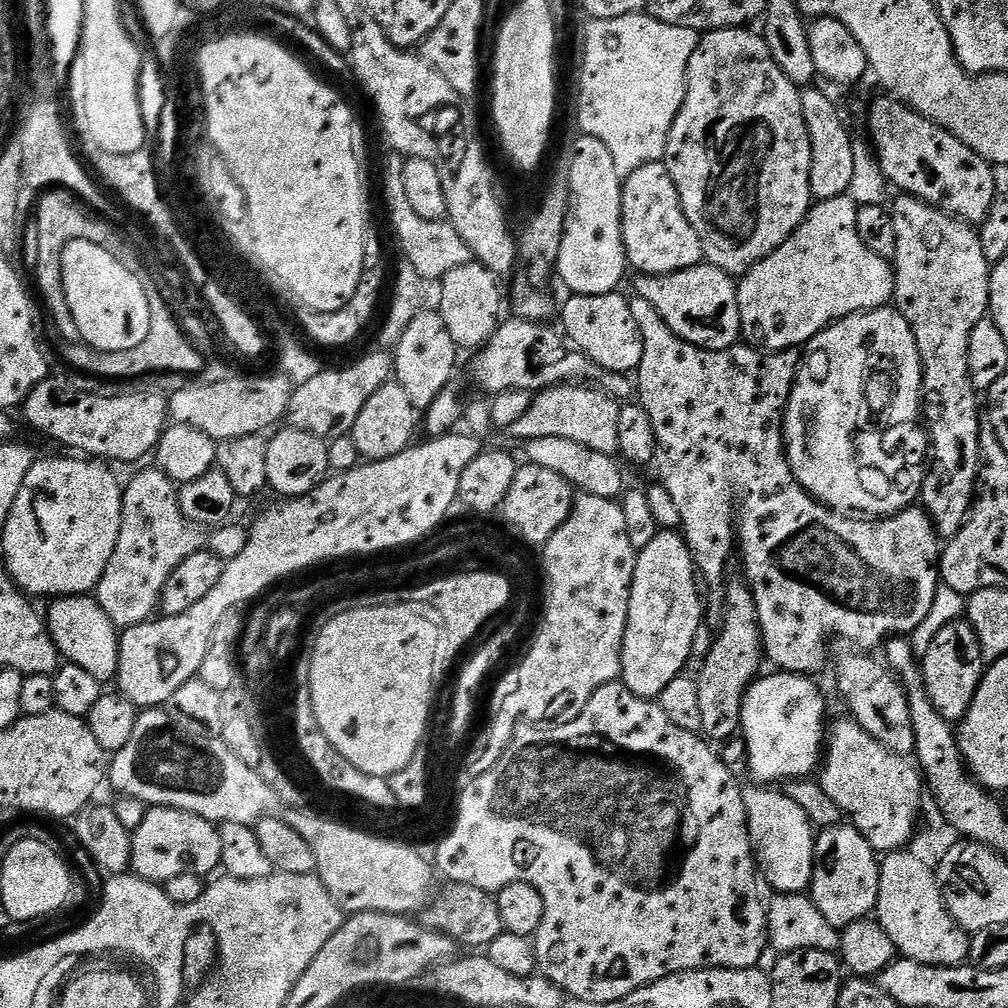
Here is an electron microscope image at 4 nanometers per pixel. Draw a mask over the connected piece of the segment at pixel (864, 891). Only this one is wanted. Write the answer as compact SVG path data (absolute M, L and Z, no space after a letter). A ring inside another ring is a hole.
M842 822L833 828L825 828L816 836L810 899L830 926L843 930L854 922L871 917L876 911L879 885L878 854L851 823Z

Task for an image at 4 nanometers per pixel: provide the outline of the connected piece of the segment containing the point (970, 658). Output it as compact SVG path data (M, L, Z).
M957 618L951 624L942 626L930 642L930 650L922 657L924 685L934 710L949 722L959 722L970 710L974 694L986 671L985 658L980 652L980 643L972 625Z

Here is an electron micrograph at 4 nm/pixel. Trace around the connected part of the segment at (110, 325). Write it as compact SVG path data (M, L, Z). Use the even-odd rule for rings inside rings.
M75 240L66 246L60 259L60 277L64 280L64 296L68 299L70 314L80 331L79 339L87 347L95 348L98 352L117 352L118 350L134 350L138 342L150 334L152 315L150 308L153 301L150 292L142 290L142 282L130 274L130 270L120 259L102 250L102 246L94 246L94 242Z

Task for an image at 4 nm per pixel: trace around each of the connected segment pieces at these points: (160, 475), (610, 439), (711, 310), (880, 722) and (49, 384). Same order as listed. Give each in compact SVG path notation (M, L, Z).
M151 467L134 473L132 481L123 485L122 526L118 530L118 542L114 546L114 554L110 554L106 562L102 578L94 589L96 603L102 606L104 613L120 630L145 623L157 611L166 580L174 574L174 570L177 570L186 558L196 552L203 552L206 548L205 529L199 524L191 524L182 514L177 485L165 472L161 472L159 467Z
M580 382L558 384L554 388L545 388L543 392L537 392L531 397L526 414L522 414L522 418L518 418L518 422L512 424L510 435L519 442L536 438L566 438L581 443L582 446L589 447L590 450L596 450L599 454L612 456L620 451L618 446L618 414L620 409L621 405L603 390L585 386Z
M701 262L665 276L637 275L636 293L639 299L650 302L654 310L670 326L678 338L711 352L737 347L740 335L737 281L722 269Z
M856 654L852 660L852 672L840 672L836 676L836 688L842 699L848 703L851 719L870 734L886 750L896 756L911 757L916 751L914 746L914 728L910 718L908 693L898 683L895 675L886 671L879 659L871 660L871 655Z
M55 379L43 380L24 399L22 413L44 436L65 444L65 449L76 454L83 454L88 458L99 458L104 462L112 460L140 460L144 455L151 453L160 441L166 425L169 423L168 401L159 391L150 392L127 392L125 396L110 396L99 394L95 396L92 392L75 392L72 388L63 388L55 384Z

